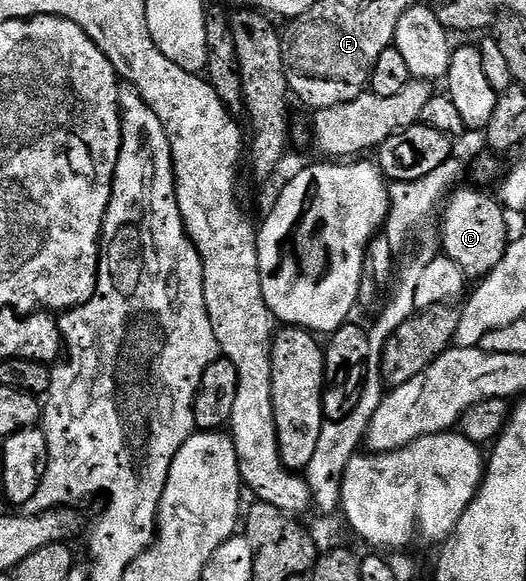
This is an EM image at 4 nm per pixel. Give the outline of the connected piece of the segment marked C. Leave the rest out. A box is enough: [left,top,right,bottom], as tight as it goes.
[439,190,510,281]

